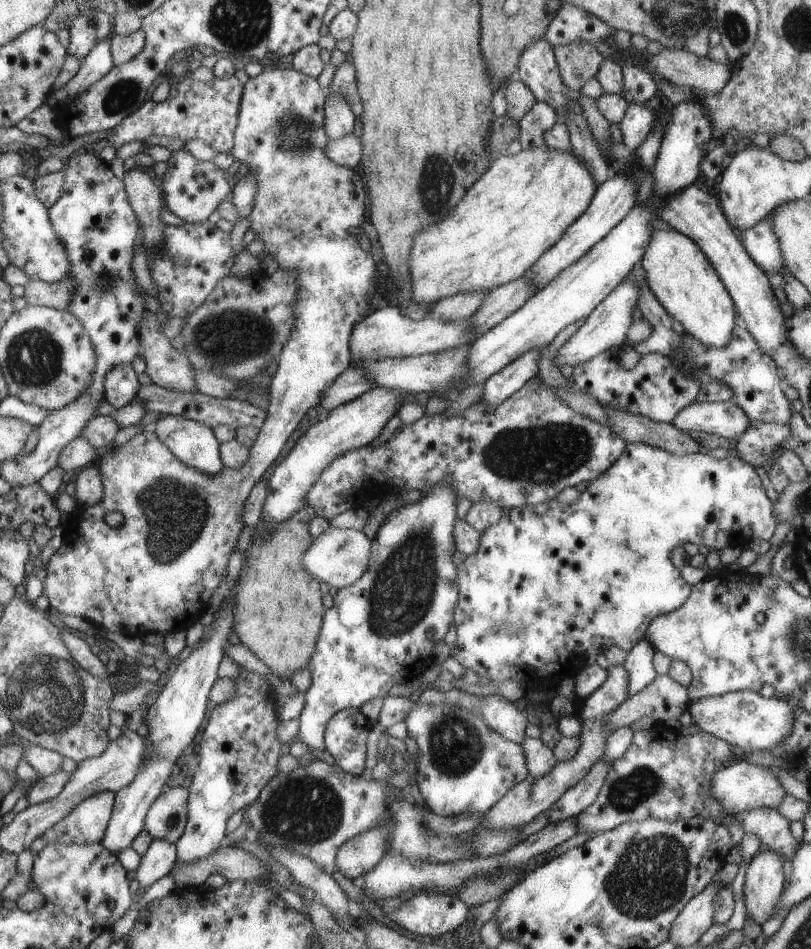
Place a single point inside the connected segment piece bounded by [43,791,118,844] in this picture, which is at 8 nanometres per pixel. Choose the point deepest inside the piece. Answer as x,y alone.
88,823

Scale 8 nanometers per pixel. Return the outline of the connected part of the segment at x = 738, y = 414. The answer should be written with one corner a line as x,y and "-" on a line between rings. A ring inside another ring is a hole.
733,400
693,401
675,415
671,424
683,433
700,432
735,439
750,426
750,419

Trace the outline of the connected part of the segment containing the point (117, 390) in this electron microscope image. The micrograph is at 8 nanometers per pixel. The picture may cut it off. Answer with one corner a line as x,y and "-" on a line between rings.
133,363
118,364
107,373
104,382
106,397
116,410
133,402
138,396
141,384
137,373

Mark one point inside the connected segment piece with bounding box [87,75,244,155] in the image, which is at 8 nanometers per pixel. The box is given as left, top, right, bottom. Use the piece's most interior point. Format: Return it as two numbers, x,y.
194,109

